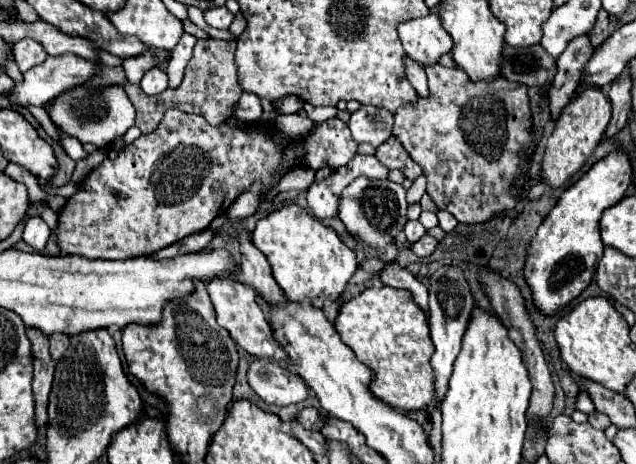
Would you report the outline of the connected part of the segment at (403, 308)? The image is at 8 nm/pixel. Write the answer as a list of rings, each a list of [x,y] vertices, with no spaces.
[[[390,286],[368,288],[358,298],[340,306],[334,328],[342,342],[354,350],[358,360],[374,372],[370,392],[376,398],[402,412],[432,406],[430,356],[434,344],[430,340],[428,318],[424,310],[414,304],[410,292]]]

